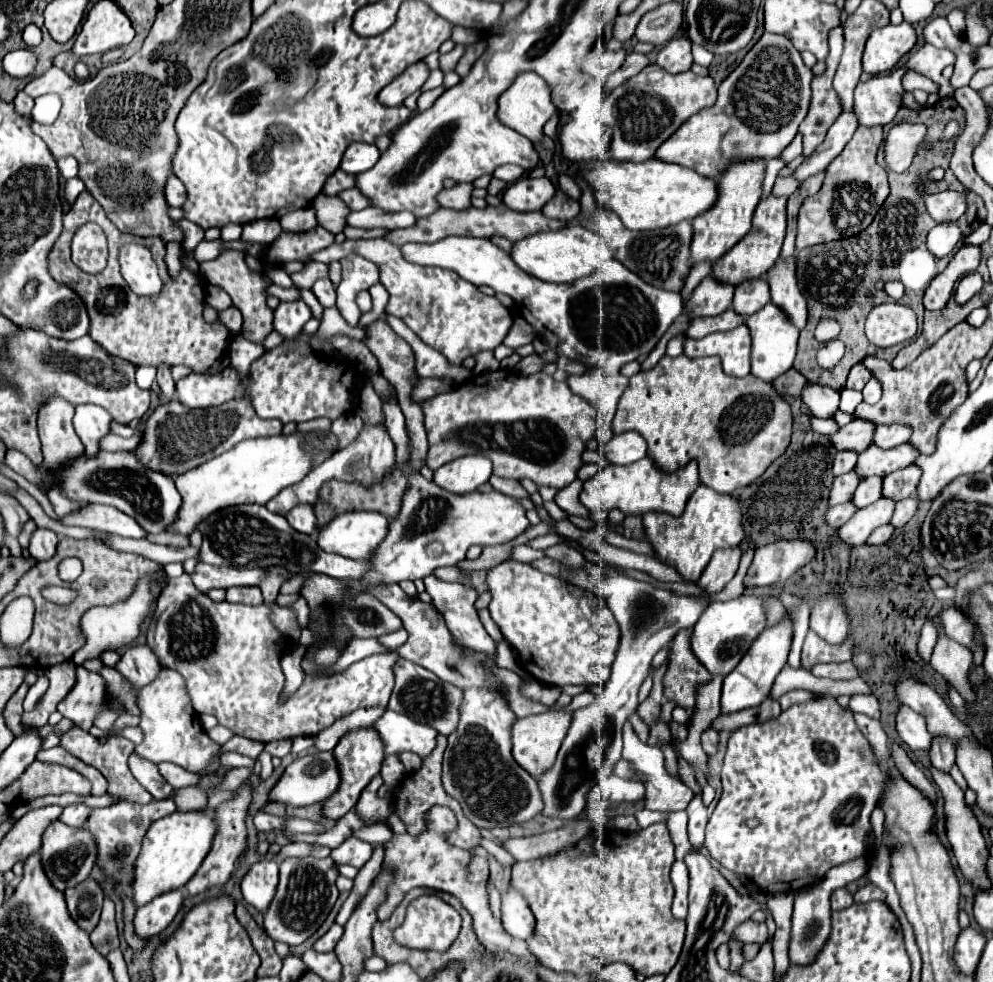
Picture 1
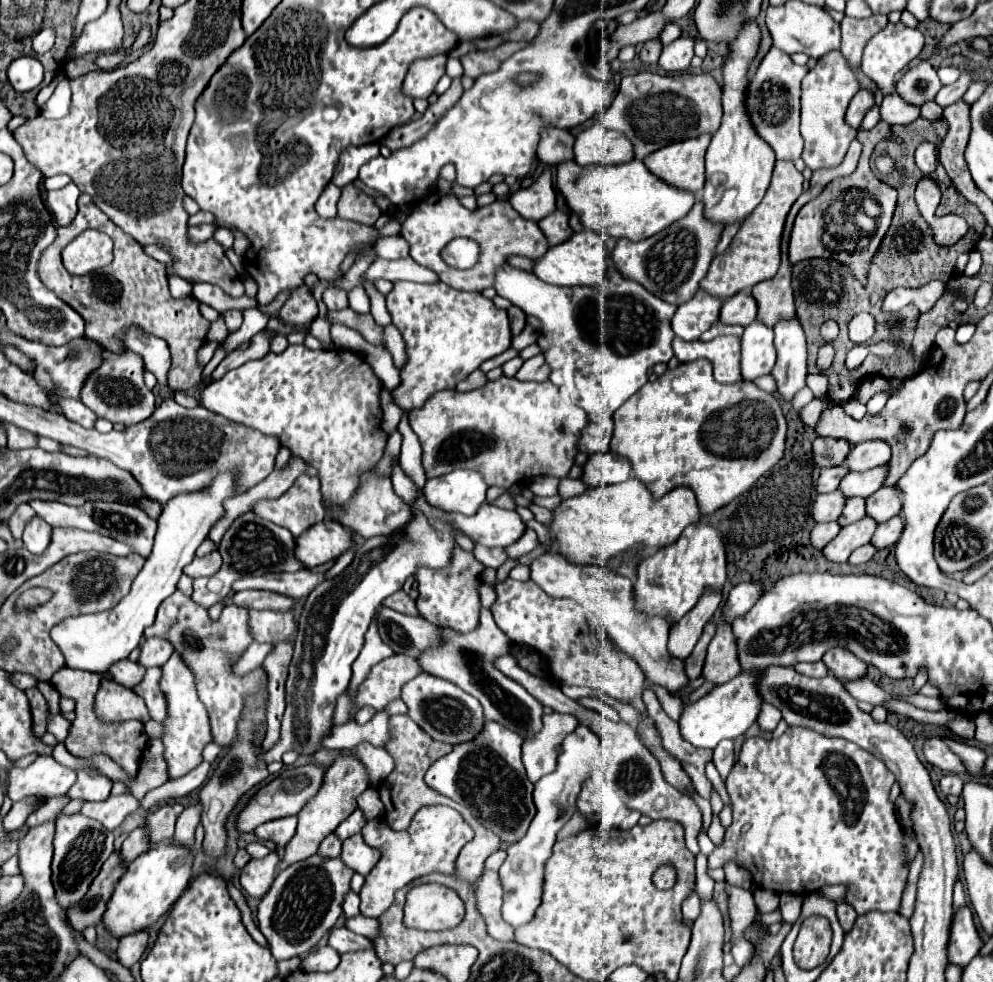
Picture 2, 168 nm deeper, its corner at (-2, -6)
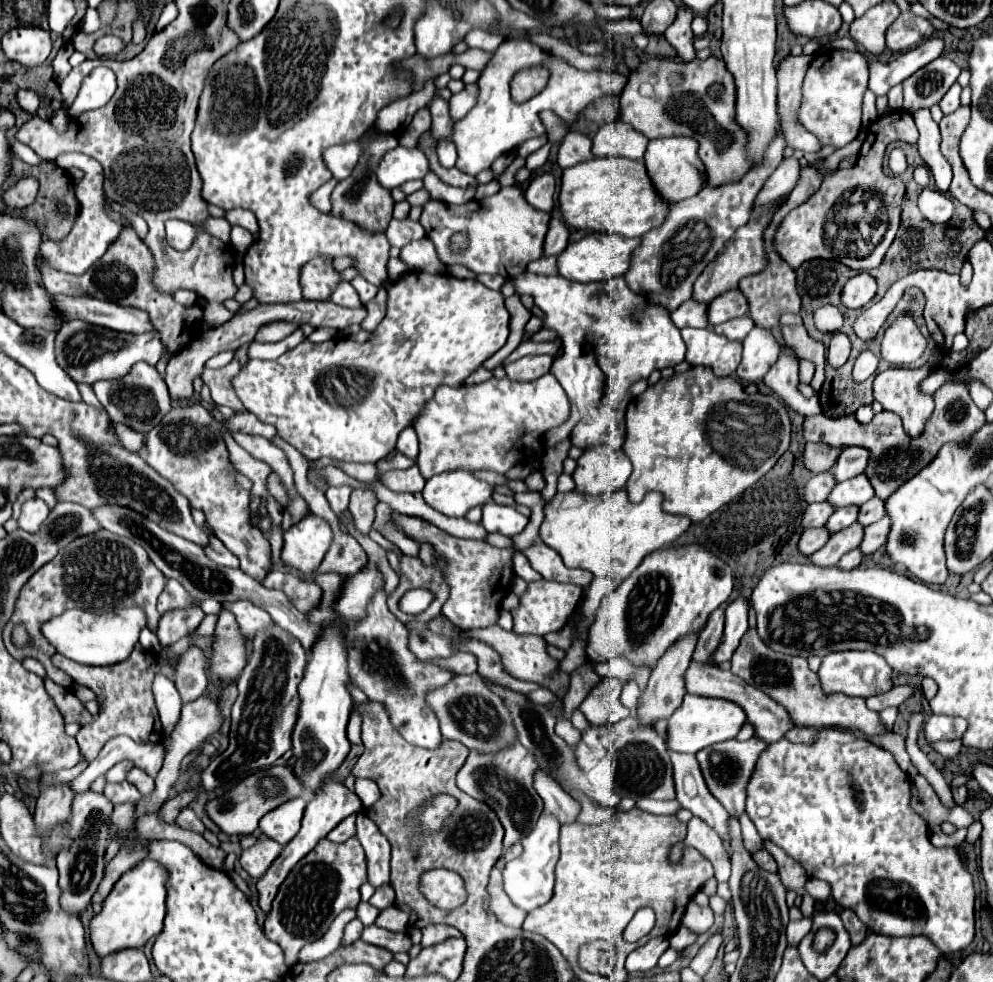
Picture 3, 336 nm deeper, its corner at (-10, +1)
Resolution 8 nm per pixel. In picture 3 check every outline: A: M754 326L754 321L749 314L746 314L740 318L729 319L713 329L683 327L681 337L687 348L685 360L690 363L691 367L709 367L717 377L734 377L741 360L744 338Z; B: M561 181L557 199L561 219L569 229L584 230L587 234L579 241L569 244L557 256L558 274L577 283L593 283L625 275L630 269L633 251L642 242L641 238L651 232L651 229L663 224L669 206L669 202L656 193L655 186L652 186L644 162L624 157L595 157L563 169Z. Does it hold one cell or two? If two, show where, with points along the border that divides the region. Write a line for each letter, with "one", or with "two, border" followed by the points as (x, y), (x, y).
A: two, border (713, 329), (717, 334), (742, 342)
B: two, border (587, 232), (604, 231), (626, 237), (638, 236), (640, 238)

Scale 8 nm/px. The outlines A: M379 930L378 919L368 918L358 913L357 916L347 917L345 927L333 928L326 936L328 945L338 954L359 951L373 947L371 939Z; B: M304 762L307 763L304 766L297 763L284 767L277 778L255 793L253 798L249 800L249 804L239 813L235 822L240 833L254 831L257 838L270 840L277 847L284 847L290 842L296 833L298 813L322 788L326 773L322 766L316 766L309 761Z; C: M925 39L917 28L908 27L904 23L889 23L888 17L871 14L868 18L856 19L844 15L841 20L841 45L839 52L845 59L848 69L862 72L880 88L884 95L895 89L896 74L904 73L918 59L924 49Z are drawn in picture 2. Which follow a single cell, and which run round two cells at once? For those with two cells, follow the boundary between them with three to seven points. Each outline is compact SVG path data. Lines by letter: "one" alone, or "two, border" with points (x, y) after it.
A: two, border (344, 927), (357, 933), (370, 939)
B: two, border (296, 816), (287, 815), (272, 819), (260, 823), (252, 830)
C: two, border (888, 22), (865, 44), (862, 50), (860, 71)

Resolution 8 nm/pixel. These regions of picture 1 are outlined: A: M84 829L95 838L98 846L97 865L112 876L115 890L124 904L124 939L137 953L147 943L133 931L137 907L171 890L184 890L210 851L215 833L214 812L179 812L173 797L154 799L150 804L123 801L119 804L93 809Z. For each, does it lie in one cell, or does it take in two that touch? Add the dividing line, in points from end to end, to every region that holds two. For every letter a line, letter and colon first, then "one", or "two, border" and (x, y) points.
A: two, border (176, 811), (156, 819), (143, 835), (133, 862), (129, 889), (136, 907)

